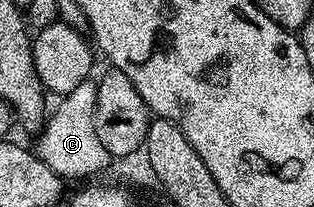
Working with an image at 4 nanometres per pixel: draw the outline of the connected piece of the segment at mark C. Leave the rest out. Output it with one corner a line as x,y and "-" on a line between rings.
86,80
76,87
76,91
65,94
61,98
58,110
47,116
40,132
37,134
38,146
36,152
38,158
52,171
56,171
59,177
82,177
85,173
98,173
106,164
112,161
108,151
100,143
96,135
96,122
94,122
94,108
97,103
97,87
93,80

